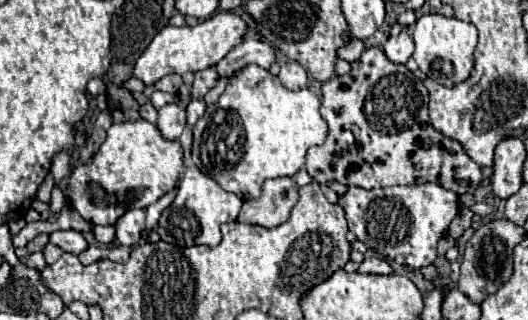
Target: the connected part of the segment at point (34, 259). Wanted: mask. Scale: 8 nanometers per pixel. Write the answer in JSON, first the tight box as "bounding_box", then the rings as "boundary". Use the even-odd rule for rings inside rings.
{"bounding_box":[21,252,47,270],"boundary":[[[43,252],[29,254],[29,256],[21,258],[21,262],[23,262],[23,264],[27,264],[27,266],[33,266],[33,268],[37,268],[37,270],[43,270],[43,268],[47,266],[47,264],[45,264],[45,256],[43,256]]]}

